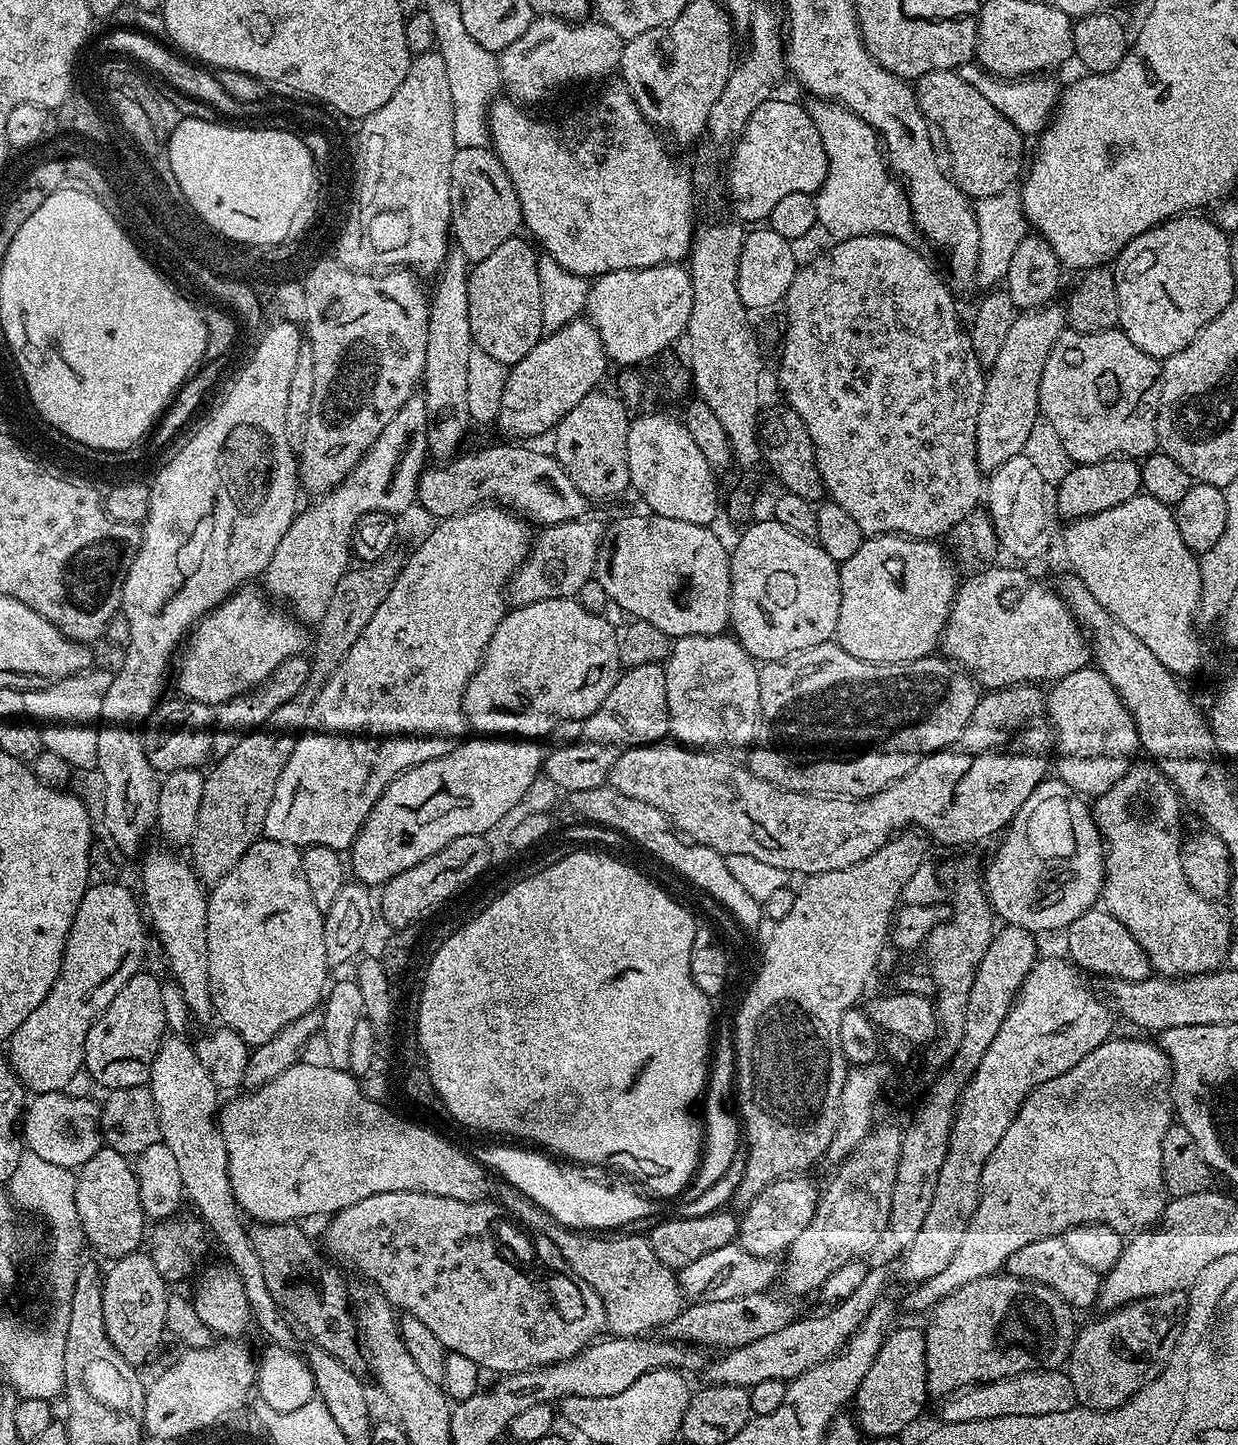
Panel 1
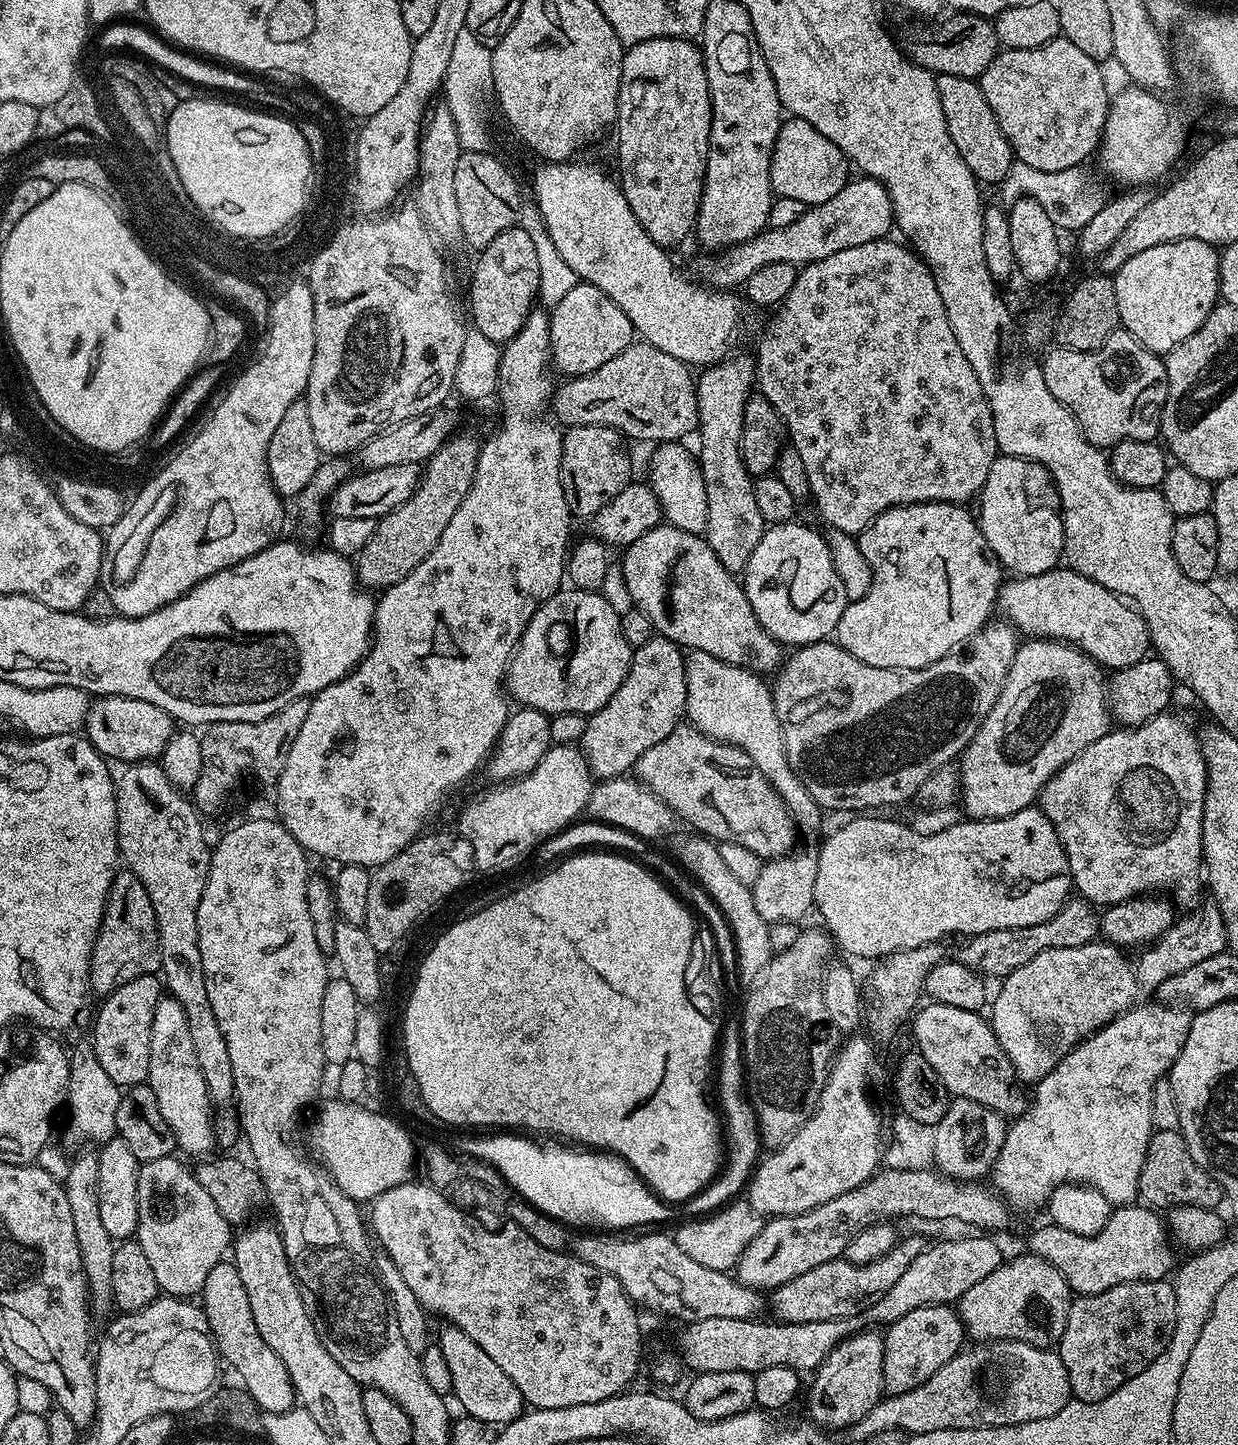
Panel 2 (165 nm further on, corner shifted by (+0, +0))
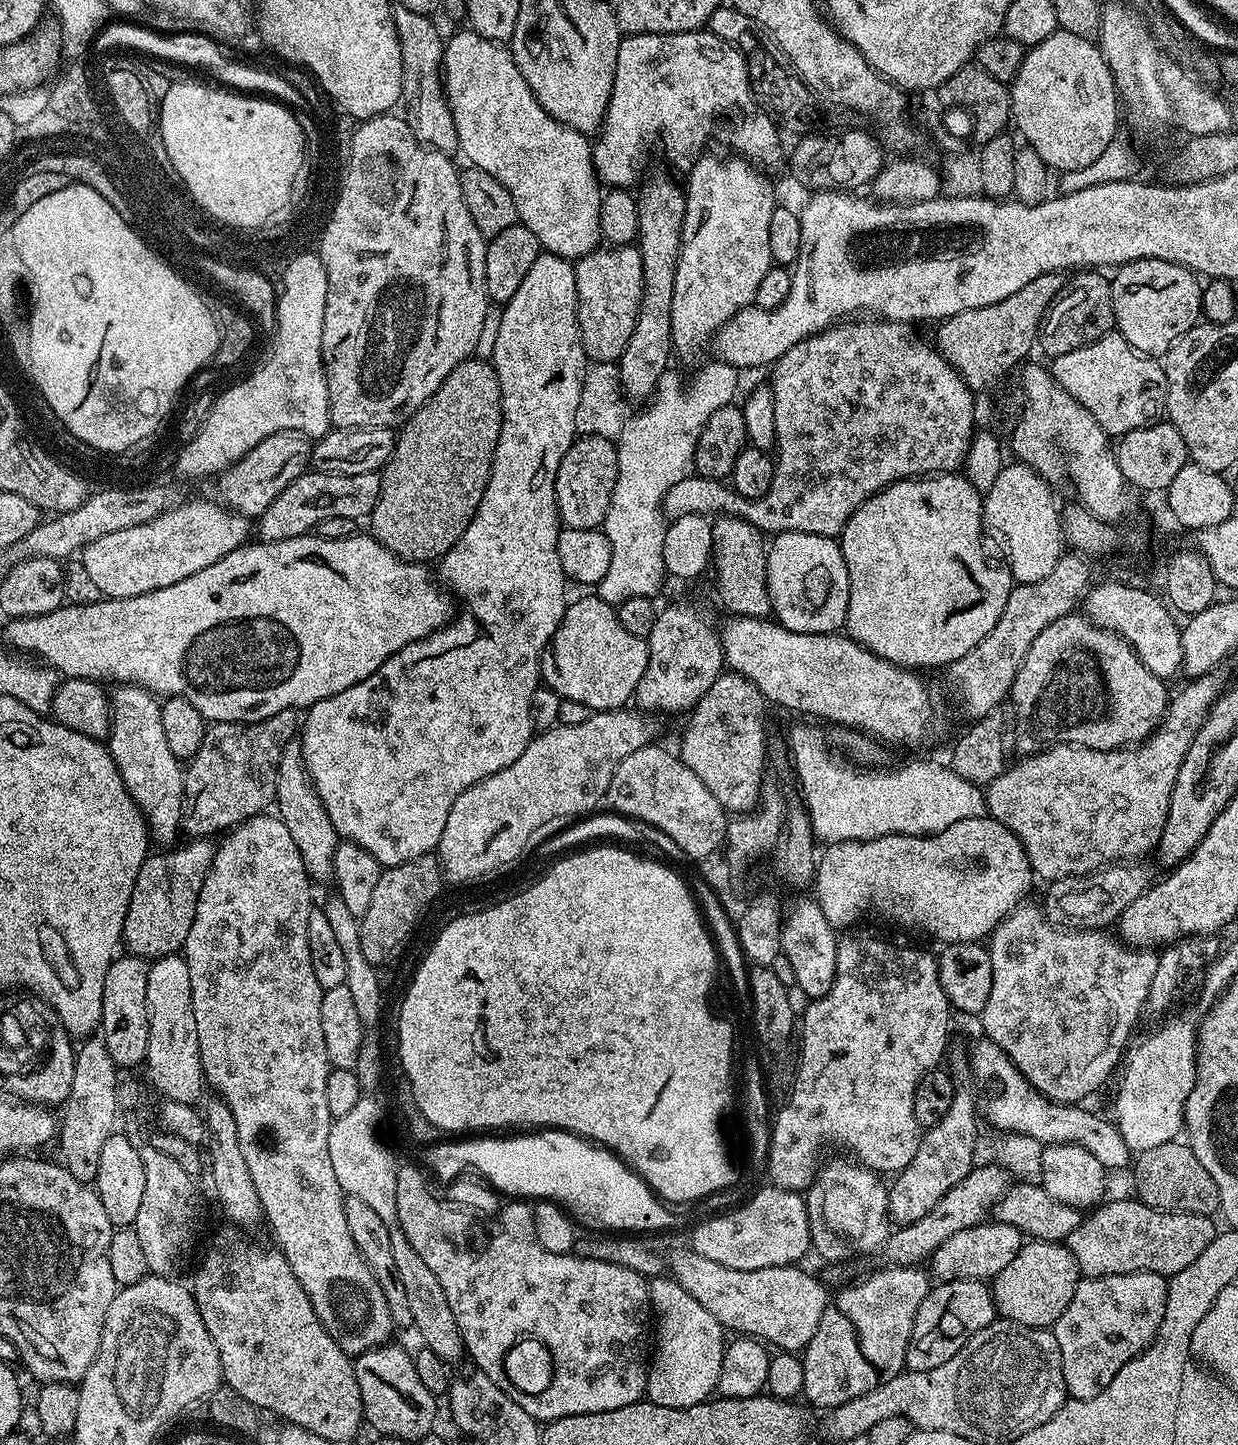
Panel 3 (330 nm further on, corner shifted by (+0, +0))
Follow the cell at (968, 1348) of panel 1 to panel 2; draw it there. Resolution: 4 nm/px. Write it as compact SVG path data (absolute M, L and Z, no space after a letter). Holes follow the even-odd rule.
M1031 1254L1023 1255L1005 1259L998 1270L986 1274L982 1282L962 1294L958 1302L960 1321L973 1341L1017 1340L1039 1348L1059 1345L1074 1293L1050 1262Z

